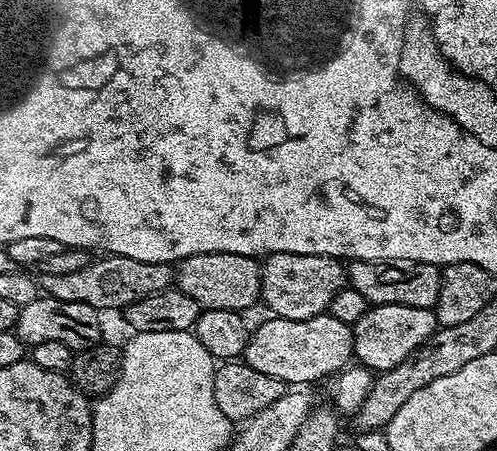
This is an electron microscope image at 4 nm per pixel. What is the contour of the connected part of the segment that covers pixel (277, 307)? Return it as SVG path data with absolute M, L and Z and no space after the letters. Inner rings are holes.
M273 254L262 261L259 299L272 317L280 320L308 320L324 315L333 294L345 287L345 264L333 256L317 254Z

